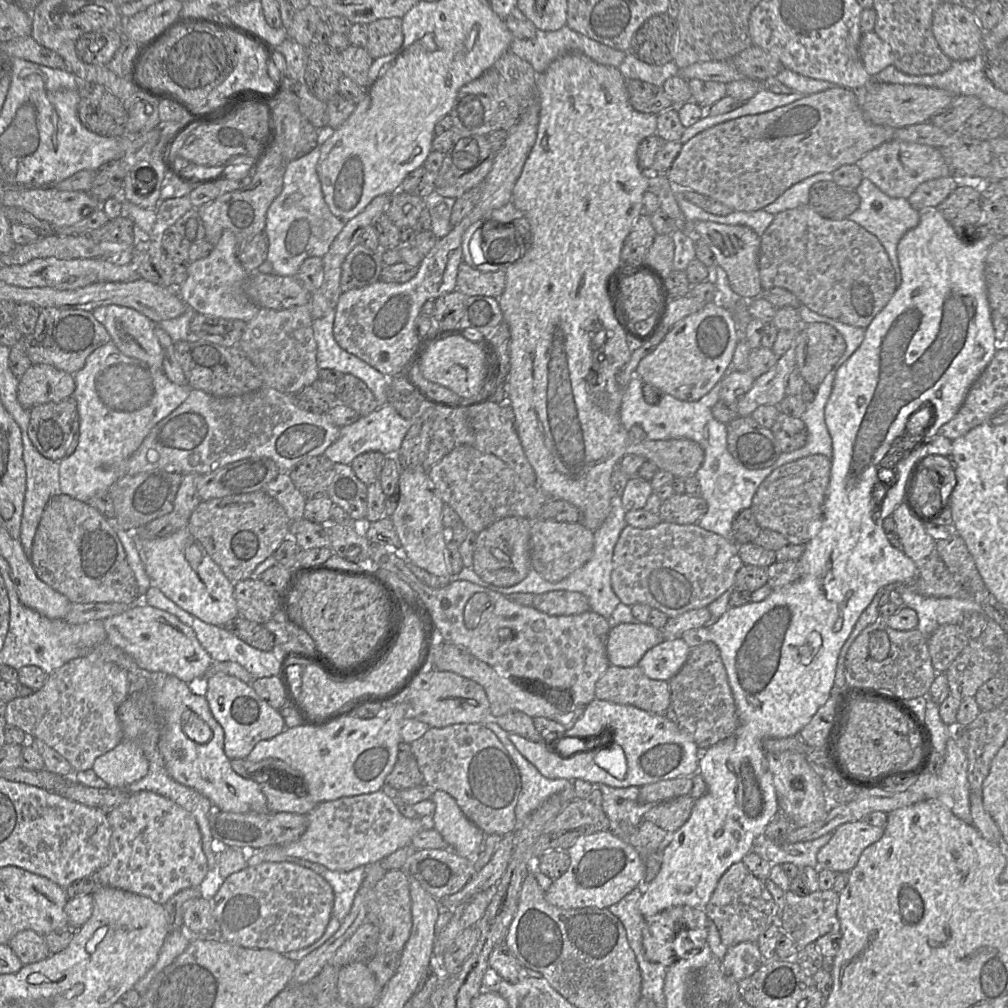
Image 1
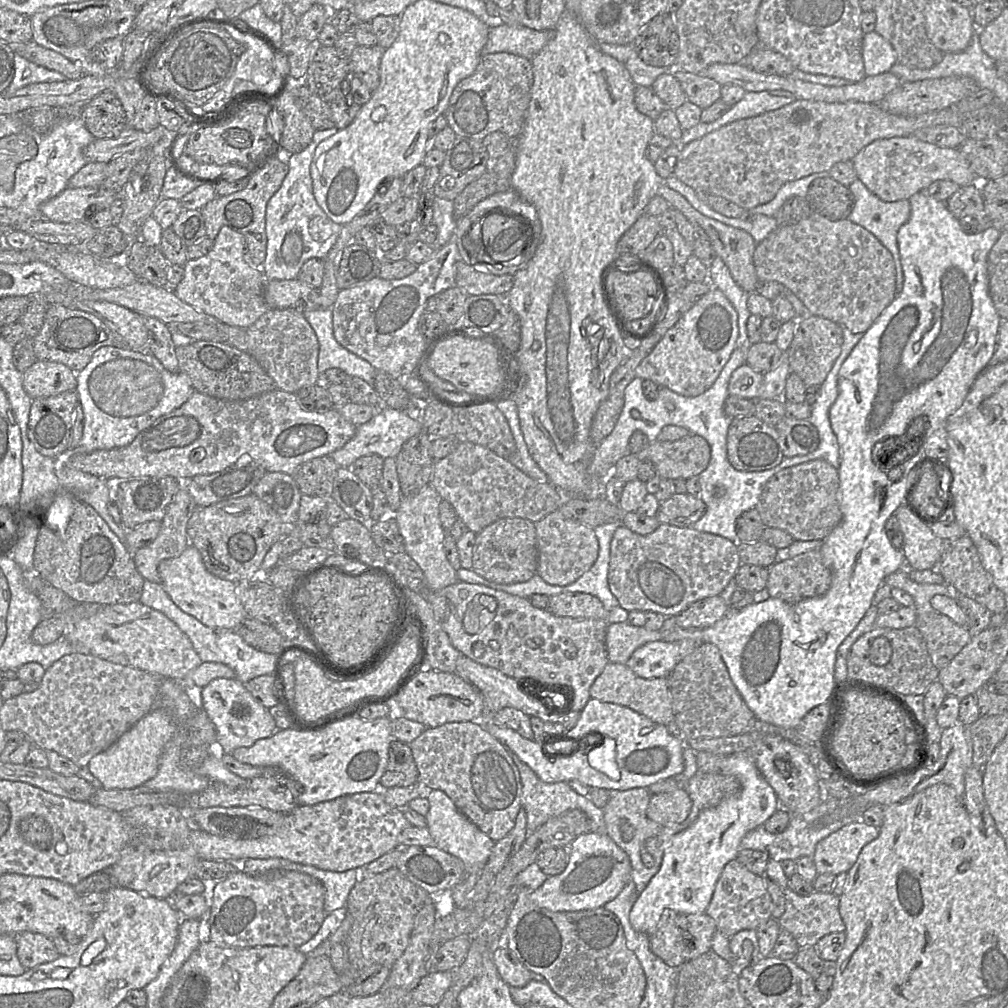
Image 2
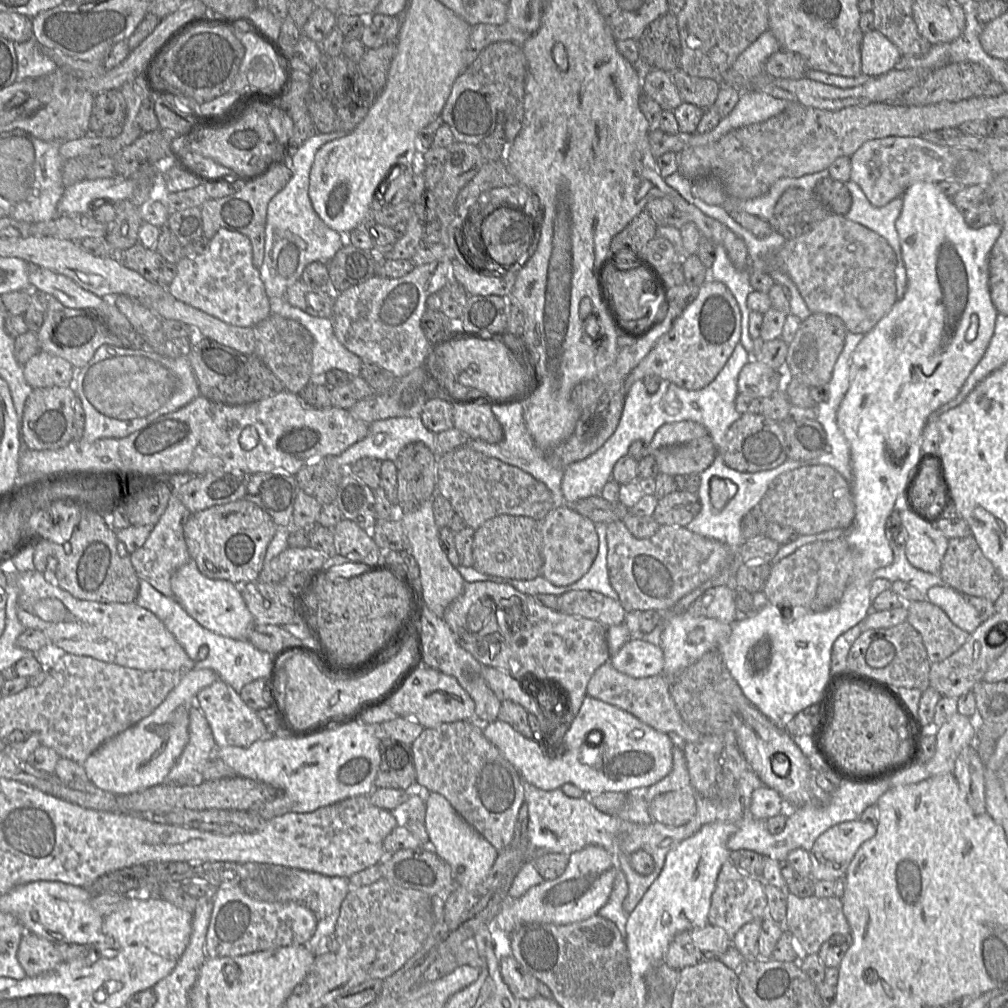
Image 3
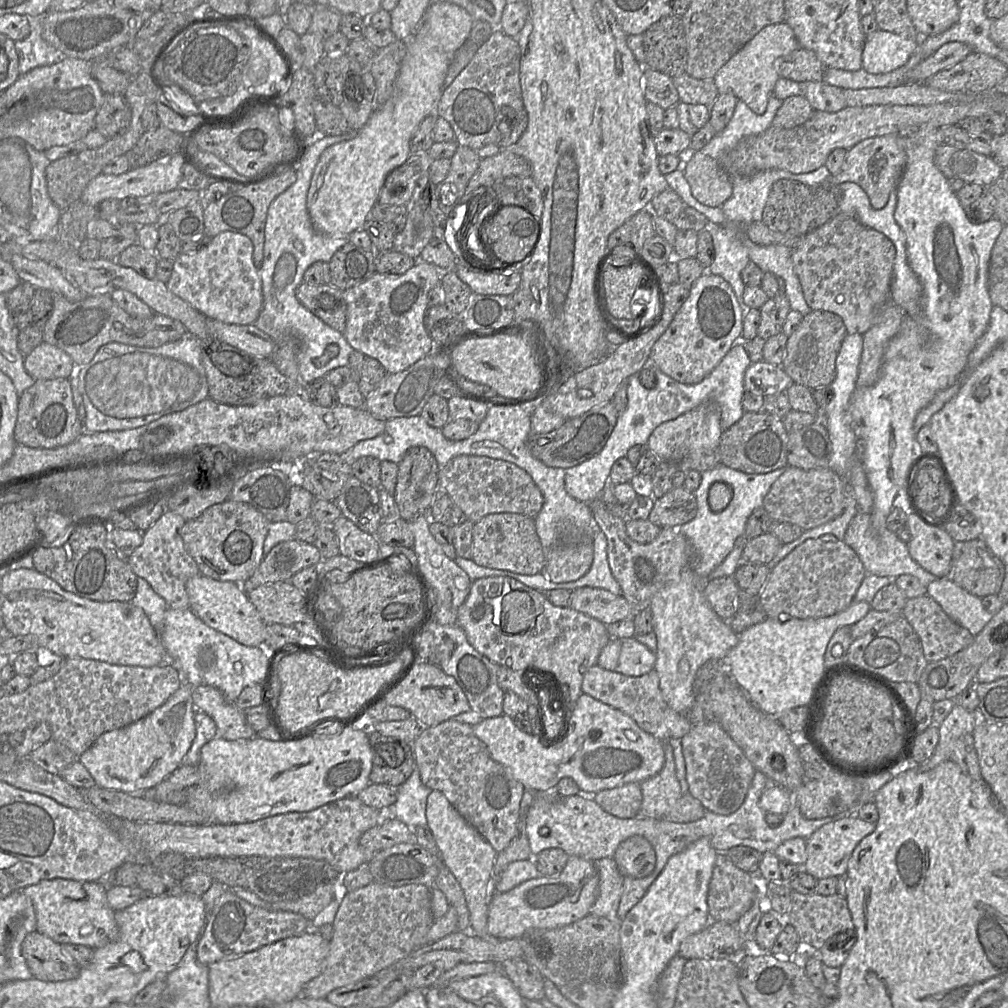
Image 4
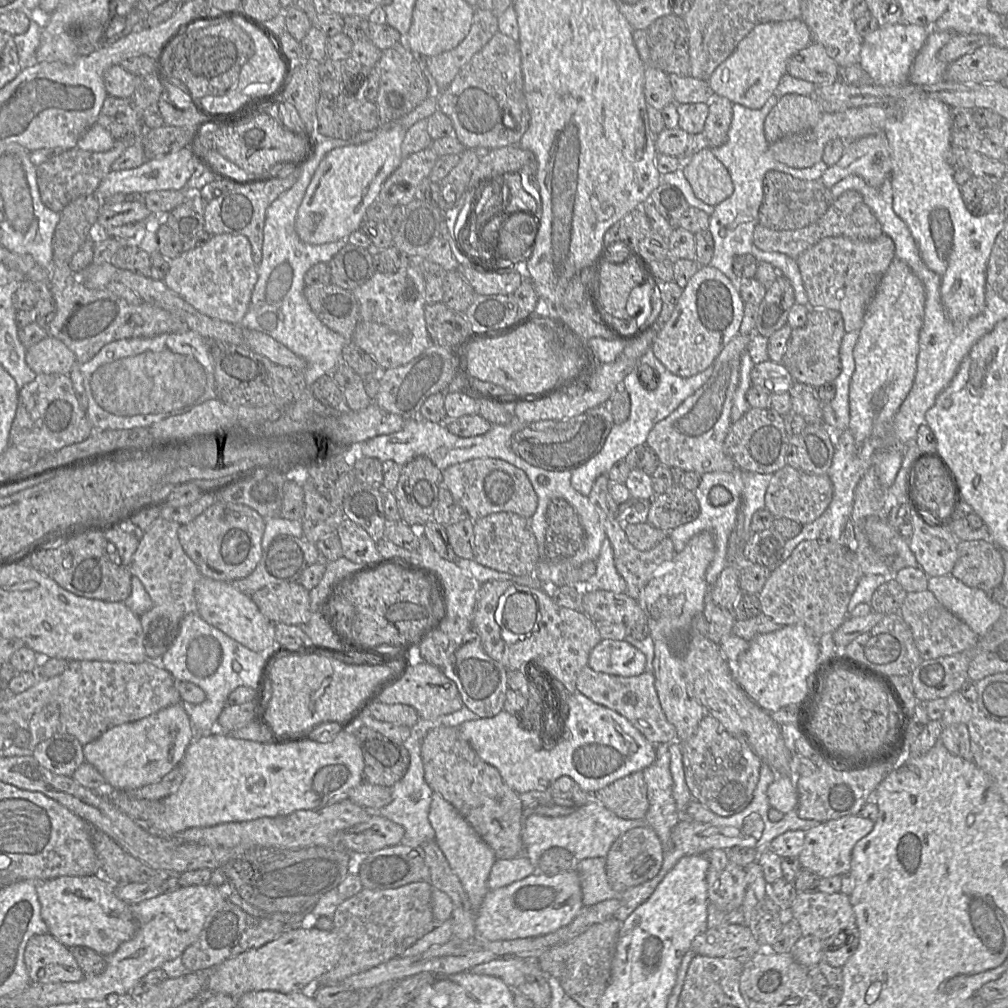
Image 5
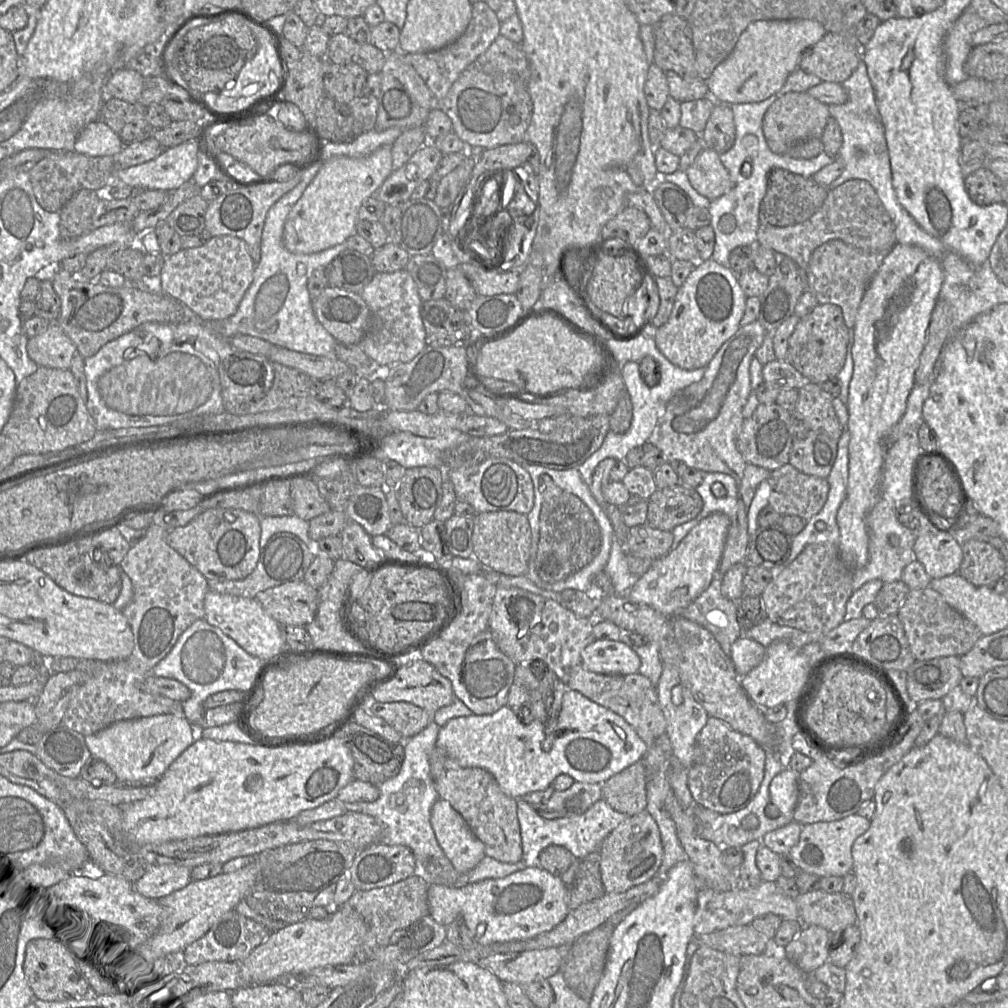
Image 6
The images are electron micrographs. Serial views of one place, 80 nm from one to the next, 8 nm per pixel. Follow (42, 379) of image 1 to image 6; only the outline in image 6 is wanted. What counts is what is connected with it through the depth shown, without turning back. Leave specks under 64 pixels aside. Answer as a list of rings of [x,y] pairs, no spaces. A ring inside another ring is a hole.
[[[56,323],[28,339],[27,354],[38,366],[69,369],[77,348]]]

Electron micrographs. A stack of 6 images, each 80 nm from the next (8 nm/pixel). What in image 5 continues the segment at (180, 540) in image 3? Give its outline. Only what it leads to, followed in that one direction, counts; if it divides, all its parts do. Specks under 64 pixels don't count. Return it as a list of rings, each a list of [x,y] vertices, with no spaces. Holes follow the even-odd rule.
[[[161,517],[156,519],[143,531],[128,565],[129,571],[139,578],[153,603],[148,611],[139,616],[146,660],[158,661],[176,638],[181,619],[189,613],[197,613],[194,588],[203,576],[179,542],[180,526]]]

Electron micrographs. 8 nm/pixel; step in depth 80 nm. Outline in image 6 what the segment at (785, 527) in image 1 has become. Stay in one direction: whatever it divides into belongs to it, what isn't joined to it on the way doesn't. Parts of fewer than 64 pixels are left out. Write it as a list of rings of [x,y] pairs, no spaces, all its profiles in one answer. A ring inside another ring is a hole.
[[[789,463],[772,471],[768,483],[769,505],[783,516],[796,515],[805,520],[809,520],[823,508],[829,493],[827,479],[804,474]]]

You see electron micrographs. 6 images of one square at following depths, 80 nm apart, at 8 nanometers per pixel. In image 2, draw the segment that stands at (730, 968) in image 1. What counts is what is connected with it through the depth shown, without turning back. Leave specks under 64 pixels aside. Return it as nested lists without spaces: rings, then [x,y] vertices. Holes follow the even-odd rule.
[[[741,930],[730,938],[731,967],[740,974],[745,968],[756,964],[761,958],[757,930]]]

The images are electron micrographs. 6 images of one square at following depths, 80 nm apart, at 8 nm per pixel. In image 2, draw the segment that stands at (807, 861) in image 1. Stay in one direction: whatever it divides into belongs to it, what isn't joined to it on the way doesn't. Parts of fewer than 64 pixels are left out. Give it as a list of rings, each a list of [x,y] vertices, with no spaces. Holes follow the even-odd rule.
[[[819,779],[819,789],[820,789],[820,798],[821,803],[811,810],[808,813],[803,815],[791,815],[790,821],[787,828],[779,834],[771,834],[767,832],[763,825],[758,826],[757,828],[749,831],[741,840],[740,848],[741,849],[750,849],[757,850],[763,853],[766,853],[769,859],[781,862],[783,860],[797,860],[800,857],[807,856],[813,859],[815,847],[817,843],[830,835],[831,833],[837,831],[841,827],[857,822],[862,821],[863,815],[849,815],[841,820],[833,822],[825,826],[817,826],[815,823],[819,818],[824,815],[831,813],[838,805],[840,799],[832,797],[827,792],[825,788],[825,782]]]

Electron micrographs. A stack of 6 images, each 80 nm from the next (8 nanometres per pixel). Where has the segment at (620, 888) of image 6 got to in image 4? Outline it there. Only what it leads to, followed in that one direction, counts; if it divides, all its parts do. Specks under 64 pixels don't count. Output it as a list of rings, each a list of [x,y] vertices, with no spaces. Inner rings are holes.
[[[639,835],[631,836],[621,842],[613,859],[623,877],[636,879],[650,875],[656,864],[656,854],[652,845]]]

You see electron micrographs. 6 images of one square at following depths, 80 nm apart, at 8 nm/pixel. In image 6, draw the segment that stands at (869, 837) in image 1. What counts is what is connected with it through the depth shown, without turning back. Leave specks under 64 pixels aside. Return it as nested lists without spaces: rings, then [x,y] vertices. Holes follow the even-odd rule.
[[[855,813],[836,821],[802,825],[799,841],[787,856],[800,871],[818,877],[844,877],[853,869],[852,845],[856,838],[869,829],[870,824],[871,821]]]

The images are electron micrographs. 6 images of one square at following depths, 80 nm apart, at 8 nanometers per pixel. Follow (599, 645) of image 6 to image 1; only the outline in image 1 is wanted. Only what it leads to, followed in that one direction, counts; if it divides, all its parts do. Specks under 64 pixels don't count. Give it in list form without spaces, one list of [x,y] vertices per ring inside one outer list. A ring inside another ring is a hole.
[[[680,637],[666,639],[650,648],[637,665],[648,678],[668,682],[684,665],[690,650]]]

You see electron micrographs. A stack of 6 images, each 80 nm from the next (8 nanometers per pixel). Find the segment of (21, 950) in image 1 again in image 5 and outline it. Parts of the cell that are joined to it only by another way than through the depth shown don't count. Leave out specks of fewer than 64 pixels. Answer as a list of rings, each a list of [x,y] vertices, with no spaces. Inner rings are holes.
[[[48,933],[28,940],[24,963],[32,984],[78,982],[85,977],[70,949]]]

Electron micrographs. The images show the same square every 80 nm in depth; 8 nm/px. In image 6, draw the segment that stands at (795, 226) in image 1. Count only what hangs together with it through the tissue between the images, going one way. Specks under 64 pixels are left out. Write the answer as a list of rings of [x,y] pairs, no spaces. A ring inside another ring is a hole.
[[[839,239],[830,240],[817,247],[810,257],[806,289],[815,295],[819,304],[834,304],[840,307],[846,327],[853,329],[863,295],[888,253],[889,251],[866,252]]]

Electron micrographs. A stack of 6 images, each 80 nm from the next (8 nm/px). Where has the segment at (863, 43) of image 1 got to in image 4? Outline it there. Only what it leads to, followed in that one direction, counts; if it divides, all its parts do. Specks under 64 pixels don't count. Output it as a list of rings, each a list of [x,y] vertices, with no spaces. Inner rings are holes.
[[[879,28],[865,35],[862,69],[872,74],[885,74],[903,66],[920,42]]]

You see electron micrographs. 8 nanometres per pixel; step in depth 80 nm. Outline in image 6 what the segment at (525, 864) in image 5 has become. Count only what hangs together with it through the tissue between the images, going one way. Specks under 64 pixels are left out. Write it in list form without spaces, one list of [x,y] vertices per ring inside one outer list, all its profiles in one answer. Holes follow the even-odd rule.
[[[487,855],[470,871],[459,874],[454,886],[461,887],[469,883],[484,879],[497,879],[506,877],[514,872],[523,870],[526,865],[521,860],[517,863],[499,862]]]

